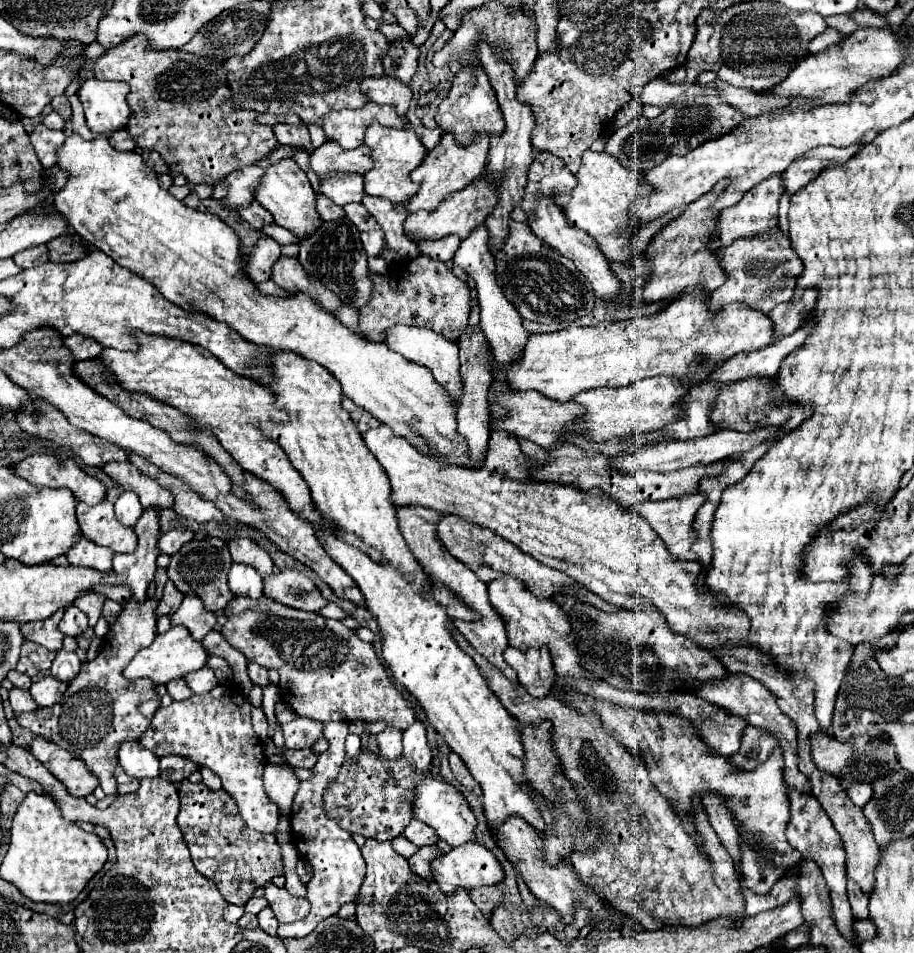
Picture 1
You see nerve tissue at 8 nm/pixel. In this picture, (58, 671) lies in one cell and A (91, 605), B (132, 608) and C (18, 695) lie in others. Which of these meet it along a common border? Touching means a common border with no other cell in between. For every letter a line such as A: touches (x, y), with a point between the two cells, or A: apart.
A: apart
B: touches (76, 674)
C: apart

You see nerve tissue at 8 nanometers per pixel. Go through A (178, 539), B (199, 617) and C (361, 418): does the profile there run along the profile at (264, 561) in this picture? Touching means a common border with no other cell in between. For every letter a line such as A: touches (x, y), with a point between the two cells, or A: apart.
A: apart
B: apart
C: apart

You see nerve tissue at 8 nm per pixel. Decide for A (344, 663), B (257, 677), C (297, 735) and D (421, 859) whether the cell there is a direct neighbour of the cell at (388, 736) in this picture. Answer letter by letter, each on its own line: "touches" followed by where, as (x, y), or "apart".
A: touches (395, 728)
B: apart
C: apart
D: apart

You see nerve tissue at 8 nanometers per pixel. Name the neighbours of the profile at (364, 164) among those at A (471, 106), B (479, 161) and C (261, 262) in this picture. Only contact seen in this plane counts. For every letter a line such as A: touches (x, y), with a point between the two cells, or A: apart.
A: apart
B: apart
C: apart

